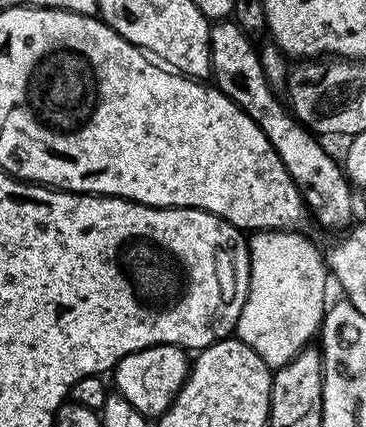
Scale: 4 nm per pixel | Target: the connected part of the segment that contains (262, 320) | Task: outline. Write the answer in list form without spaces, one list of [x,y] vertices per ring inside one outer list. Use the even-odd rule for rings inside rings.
[[[275,230],[273,232],[256,232],[249,237],[248,247],[250,249],[250,292],[246,296],[244,302],[244,310],[240,310],[240,318],[238,325],[235,328],[235,335],[237,339],[245,342],[250,349],[256,350],[263,358],[267,367],[277,370],[286,365],[291,358],[298,355],[306,345],[309,345],[314,337],[319,333],[322,327],[323,316],[325,315],[328,307],[328,299],[326,300],[326,276],[328,280],[328,264],[324,259],[324,252],[321,252],[312,241],[306,236],[301,236],[301,231],[298,230]]]

